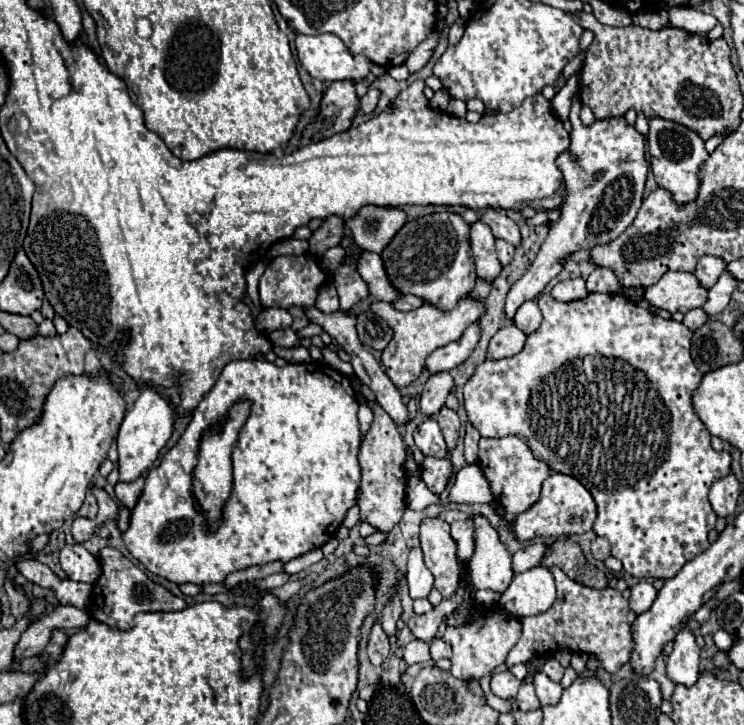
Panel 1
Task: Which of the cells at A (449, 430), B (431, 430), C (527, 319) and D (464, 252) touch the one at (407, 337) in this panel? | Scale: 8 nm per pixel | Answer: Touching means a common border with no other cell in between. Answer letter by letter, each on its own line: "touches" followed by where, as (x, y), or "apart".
A: apart
B: apart
C: apart
D: touches (449, 309)

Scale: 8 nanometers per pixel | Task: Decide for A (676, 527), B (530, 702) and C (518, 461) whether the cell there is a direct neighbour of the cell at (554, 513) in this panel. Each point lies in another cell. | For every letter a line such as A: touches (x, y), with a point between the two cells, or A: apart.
A: touches (584, 487)
B: apart
C: touches (536, 500)

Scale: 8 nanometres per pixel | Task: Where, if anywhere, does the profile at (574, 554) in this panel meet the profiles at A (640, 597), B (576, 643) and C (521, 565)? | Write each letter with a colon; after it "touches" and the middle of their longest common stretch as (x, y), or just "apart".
A: apart
B: touches (576, 581)
C: touches (543, 555)

